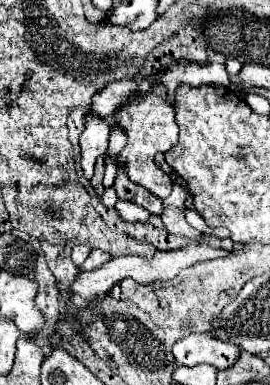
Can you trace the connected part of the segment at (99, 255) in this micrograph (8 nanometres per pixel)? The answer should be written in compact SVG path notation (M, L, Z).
M92 250L90 256L86 258L86 262L84 262L80 268L82 268L82 270L94 270L94 268L106 264L108 260L110 260L110 254L106 254L104 250Z

